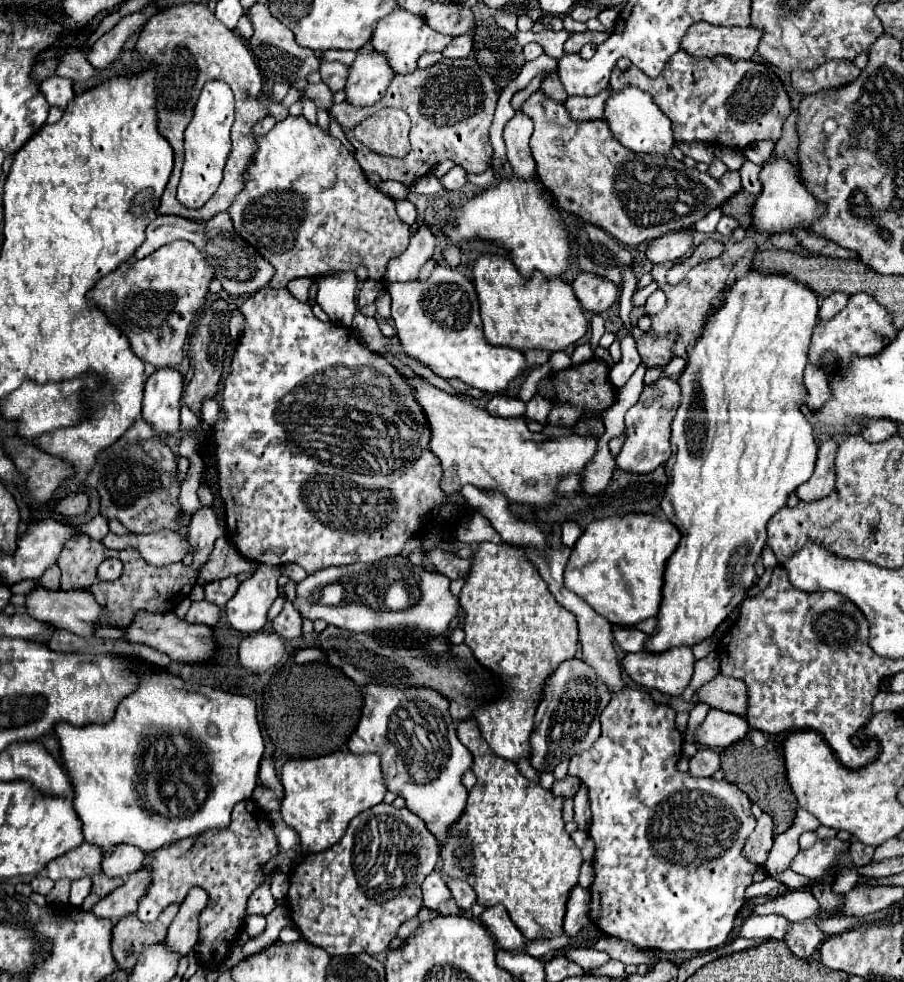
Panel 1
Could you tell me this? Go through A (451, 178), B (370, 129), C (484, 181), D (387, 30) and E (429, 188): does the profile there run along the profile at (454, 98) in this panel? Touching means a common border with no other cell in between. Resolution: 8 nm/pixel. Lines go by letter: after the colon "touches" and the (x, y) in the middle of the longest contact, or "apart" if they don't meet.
A: touches (463, 167)
B: touches (372, 150)
C: touches (479, 173)
D: touches (408, 72)
E: touches (419, 178)

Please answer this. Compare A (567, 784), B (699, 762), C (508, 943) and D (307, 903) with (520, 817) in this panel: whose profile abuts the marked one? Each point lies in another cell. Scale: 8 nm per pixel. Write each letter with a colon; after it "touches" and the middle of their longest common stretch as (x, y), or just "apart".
A: touches (557, 795)
B: apart
C: touches (510, 918)
D: touches (439, 855)

